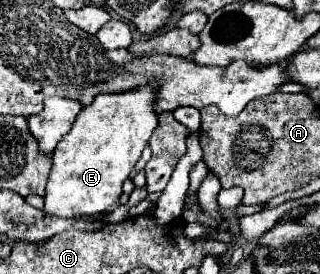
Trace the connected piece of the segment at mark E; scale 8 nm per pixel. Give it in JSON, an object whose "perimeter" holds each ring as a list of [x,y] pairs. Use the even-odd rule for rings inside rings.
{"perimeter":[[[145,87],[141,91],[125,91],[125,93],[103,93],[97,95],[89,107],[83,107],[77,115],[71,131],[63,135],[59,145],[53,153],[53,167],[49,173],[47,189],[45,189],[45,213],[73,219],[83,215],[101,215],[115,207],[121,197],[121,187],[129,173],[133,171],[135,163],[141,157],[141,151],[149,143],[153,129],[157,127],[157,113],[153,111],[155,105],[155,89]]]}

